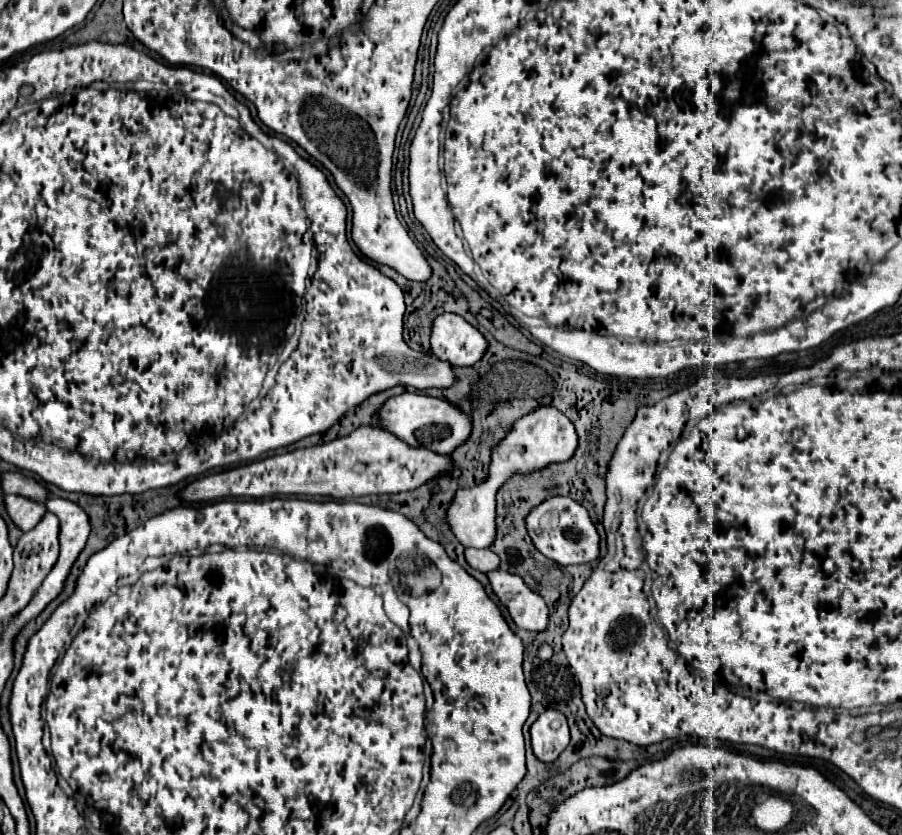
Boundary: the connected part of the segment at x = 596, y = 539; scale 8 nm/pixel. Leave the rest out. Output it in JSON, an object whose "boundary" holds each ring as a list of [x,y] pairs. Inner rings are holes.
{"boundary":[[[552,497],[544,501],[542,507],[532,509],[528,515],[528,533],[542,555],[564,567],[594,563],[600,559],[600,535],[596,525],[592,523],[588,511],[570,497]]]}

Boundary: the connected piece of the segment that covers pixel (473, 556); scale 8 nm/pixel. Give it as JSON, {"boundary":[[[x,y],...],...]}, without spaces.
{"boundary":[[[466,549],[466,561],[484,573],[500,569],[500,557],[490,549]]]}

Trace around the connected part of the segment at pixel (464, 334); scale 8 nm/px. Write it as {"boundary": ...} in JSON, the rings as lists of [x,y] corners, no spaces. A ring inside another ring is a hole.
{"boundary":[[[454,313],[436,317],[430,345],[438,359],[450,361],[454,367],[470,367],[488,351],[488,341],[484,335]]]}

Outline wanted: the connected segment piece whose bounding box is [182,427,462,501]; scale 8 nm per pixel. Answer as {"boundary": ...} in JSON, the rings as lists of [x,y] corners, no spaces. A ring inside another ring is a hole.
{"boundary":[[[358,427],[348,437],[340,437],[324,445],[296,449],[292,453],[268,457],[264,461],[254,461],[244,467],[196,479],[186,489],[182,489],[182,499],[186,501],[212,501],[228,497],[262,499],[276,493],[330,495],[334,499],[346,499],[362,495],[404,493],[418,489],[420,485],[432,479],[440,477],[458,479],[460,475],[462,469],[448,455],[434,453],[426,447],[410,447],[406,441],[382,429]]]}

